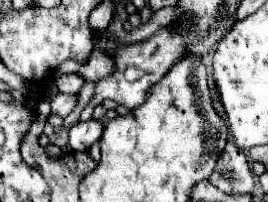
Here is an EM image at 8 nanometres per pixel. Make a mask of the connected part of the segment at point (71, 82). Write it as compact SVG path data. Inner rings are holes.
M65 73L65 75L57 77L57 81L55 81L55 85L61 93L79 93L83 83L85 83L85 79L77 73Z

